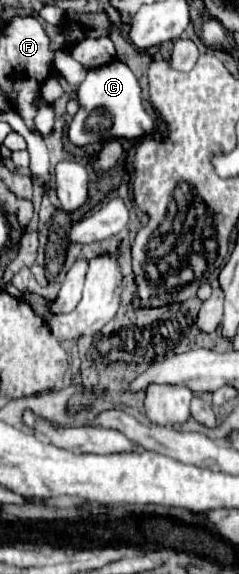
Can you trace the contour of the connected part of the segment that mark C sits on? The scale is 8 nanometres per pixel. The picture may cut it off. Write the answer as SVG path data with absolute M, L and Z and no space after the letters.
M119 60L109 62L107 66L99 66L93 68L87 78L83 80L83 84L77 88L77 96L79 96L79 110L73 116L71 124L69 124L69 140L75 146L85 146L93 142L93 134L85 130L85 120L91 112L95 110L105 110L111 116L111 128L109 128L109 136L103 136L101 142L105 140L137 140L141 137L152 134L157 128L157 120L154 116L147 114L143 108L143 98L141 98L141 88L139 82L135 78L135 74L131 72L131 68Z

